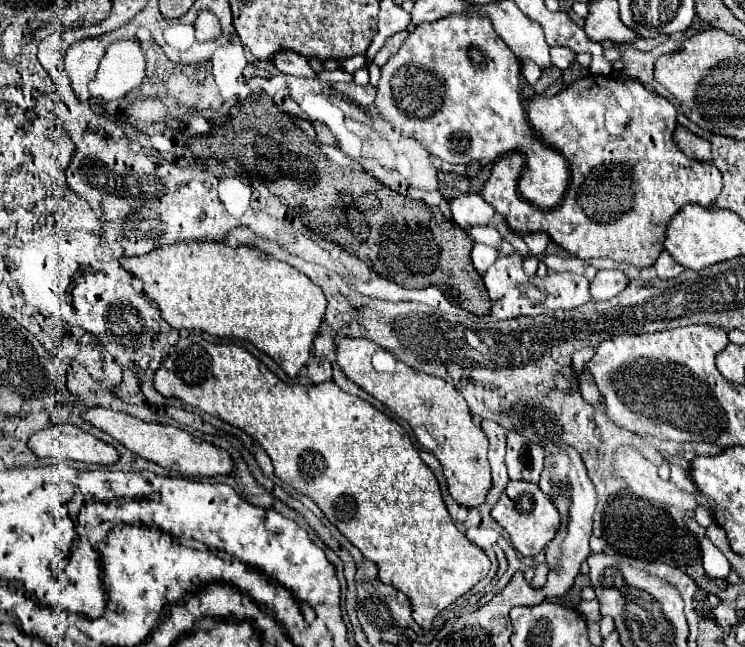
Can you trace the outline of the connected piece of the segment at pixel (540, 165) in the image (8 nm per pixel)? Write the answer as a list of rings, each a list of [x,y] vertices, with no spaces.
[[[453,14],[415,26],[415,30],[401,44],[399,52],[381,68],[375,104],[393,128],[413,136],[427,148],[427,152],[441,160],[453,164],[469,164],[473,160],[493,162],[507,152],[523,154],[525,170],[520,176],[518,191],[531,204],[547,210],[563,200],[569,180],[567,160],[561,152],[539,140],[529,126],[523,106],[525,102],[519,92],[519,76],[519,58],[499,38],[487,16]]]

